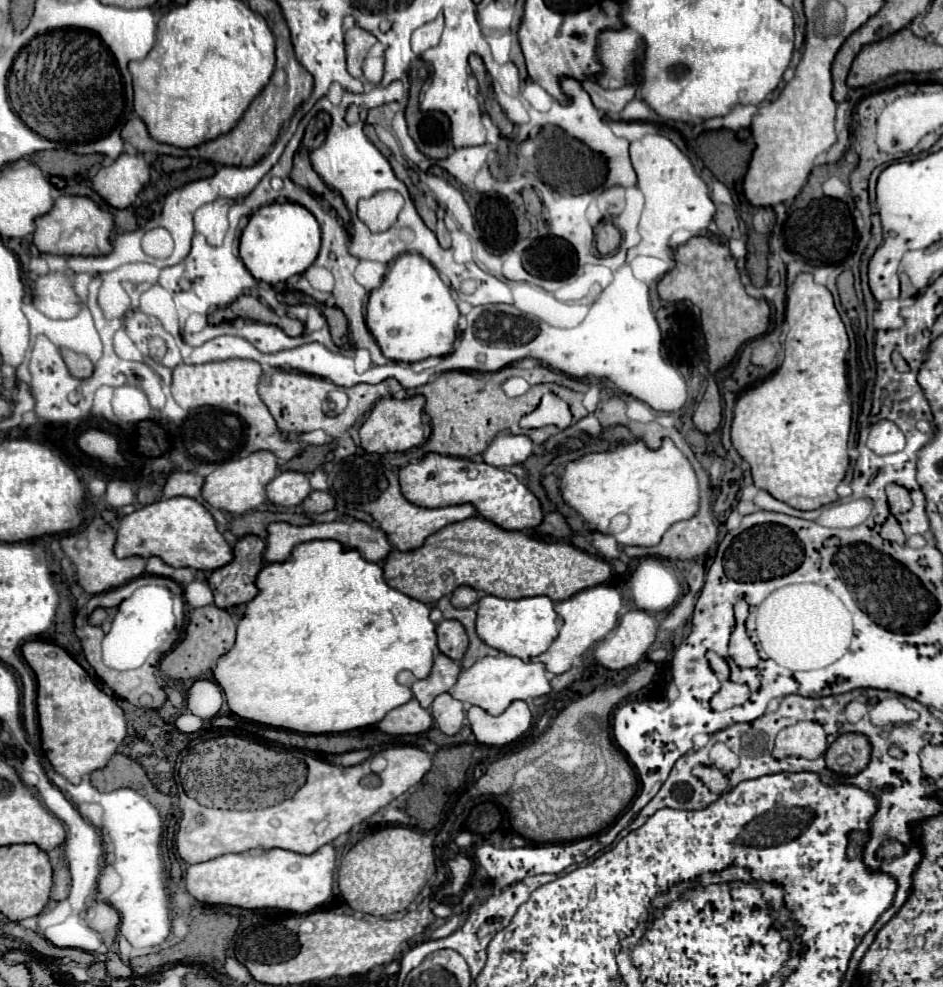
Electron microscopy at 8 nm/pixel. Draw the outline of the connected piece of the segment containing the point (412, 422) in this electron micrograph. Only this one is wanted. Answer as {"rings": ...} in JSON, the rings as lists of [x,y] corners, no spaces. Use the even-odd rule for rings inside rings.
{"rings":[[[421,395],[407,397],[407,399],[379,399],[367,421],[359,429],[361,437],[361,447],[369,453],[397,453],[397,451],[407,451],[411,447],[417,447],[423,443],[423,405],[425,399]]]}

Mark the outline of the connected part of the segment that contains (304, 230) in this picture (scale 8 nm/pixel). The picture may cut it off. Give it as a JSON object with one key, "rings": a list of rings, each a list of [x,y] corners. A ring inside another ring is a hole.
{"rings":[[[271,203],[257,209],[241,233],[239,255],[257,281],[277,285],[293,275],[305,273],[315,261],[321,245],[321,229],[311,211],[299,203]]]}

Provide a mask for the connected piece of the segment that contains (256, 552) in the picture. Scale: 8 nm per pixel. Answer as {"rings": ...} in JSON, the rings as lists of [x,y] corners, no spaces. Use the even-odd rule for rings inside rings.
{"rings":[[[245,535],[233,547],[233,561],[215,569],[215,571],[211,571],[211,575],[207,577],[207,583],[209,583],[209,587],[215,595],[215,605],[217,607],[229,609],[233,605],[245,605],[259,593],[259,589],[255,585],[255,579],[257,579],[257,573],[263,567],[263,549],[265,549],[263,539],[259,539],[255,535]]]}

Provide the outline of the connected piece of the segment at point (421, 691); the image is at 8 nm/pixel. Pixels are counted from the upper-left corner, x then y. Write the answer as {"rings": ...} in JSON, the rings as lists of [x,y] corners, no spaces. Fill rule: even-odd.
{"rings":[[[437,653],[435,655],[435,665],[433,665],[433,671],[429,673],[429,677],[417,679],[411,687],[415,699],[421,703],[421,707],[429,709],[437,695],[447,693],[455,685],[459,671],[461,669],[453,659],[449,659],[443,653]]]}

